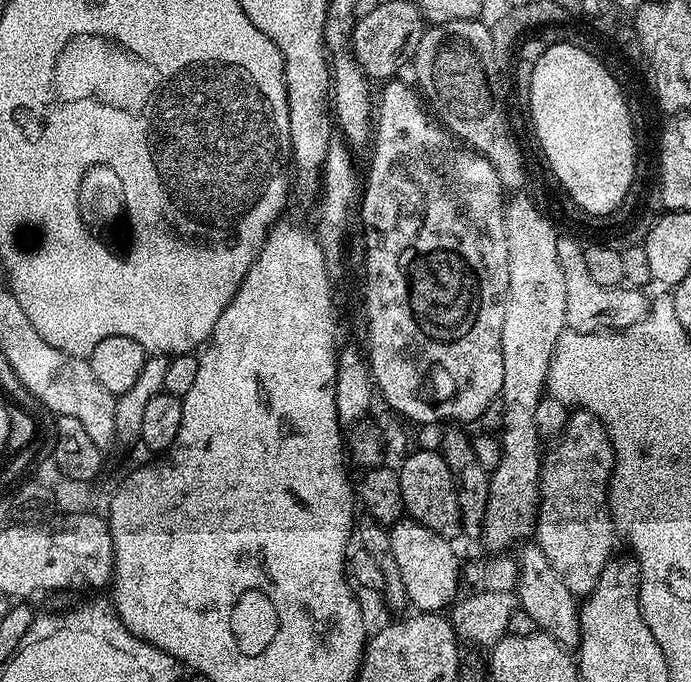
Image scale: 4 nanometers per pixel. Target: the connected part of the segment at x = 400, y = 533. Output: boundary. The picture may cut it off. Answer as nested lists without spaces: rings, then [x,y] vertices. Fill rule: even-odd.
[[[401,518],[391,525],[390,550],[394,554],[394,563],[398,565],[398,574],[402,574],[402,586],[407,603],[413,604],[417,613],[440,612],[447,609],[457,599],[456,587],[461,587],[461,561],[456,561],[456,552],[447,535],[430,530],[411,518]]]

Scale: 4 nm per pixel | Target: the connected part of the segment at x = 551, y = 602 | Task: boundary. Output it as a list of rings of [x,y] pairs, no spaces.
[[[528,542],[520,550],[519,576],[514,589],[519,611],[530,614],[530,618],[534,618],[537,629],[557,640],[562,647],[569,650],[579,649],[580,611],[577,597],[572,596],[570,590],[566,590],[562,578],[558,578],[558,573],[554,571],[554,566],[546,562],[546,554],[542,554],[539,544]]]

